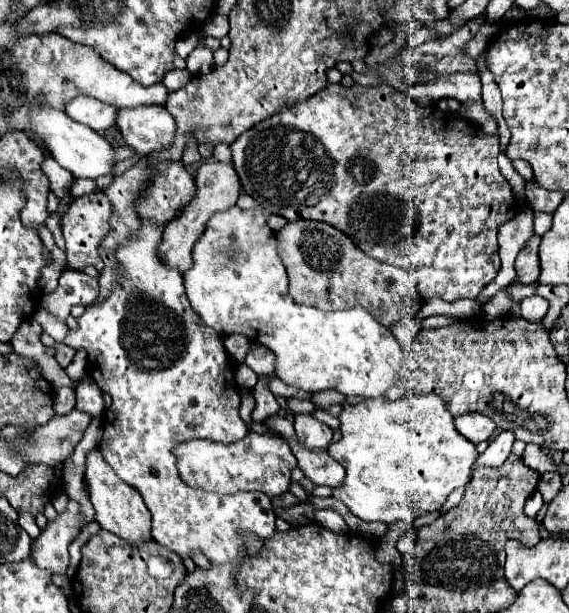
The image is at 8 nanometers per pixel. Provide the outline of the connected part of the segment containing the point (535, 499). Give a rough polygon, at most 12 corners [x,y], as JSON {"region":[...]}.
{"region":[[535,491],[526,501],[524,513],[534,518],[543,505]]}

